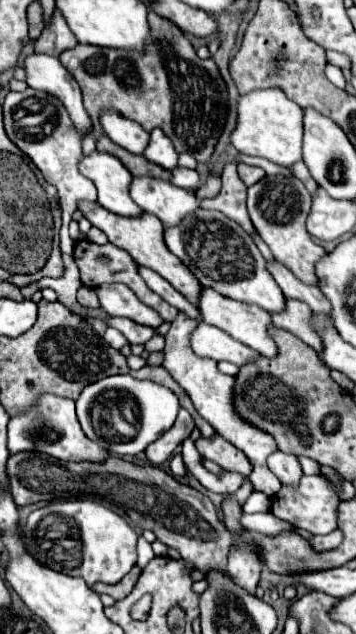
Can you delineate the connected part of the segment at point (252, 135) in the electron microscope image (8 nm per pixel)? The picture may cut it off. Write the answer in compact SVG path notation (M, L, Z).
M277 88L251 90L237 100L237 126L229 136L231 144L243 154L261 156L279 166L291 166L301 160L301 114L303 110Z

